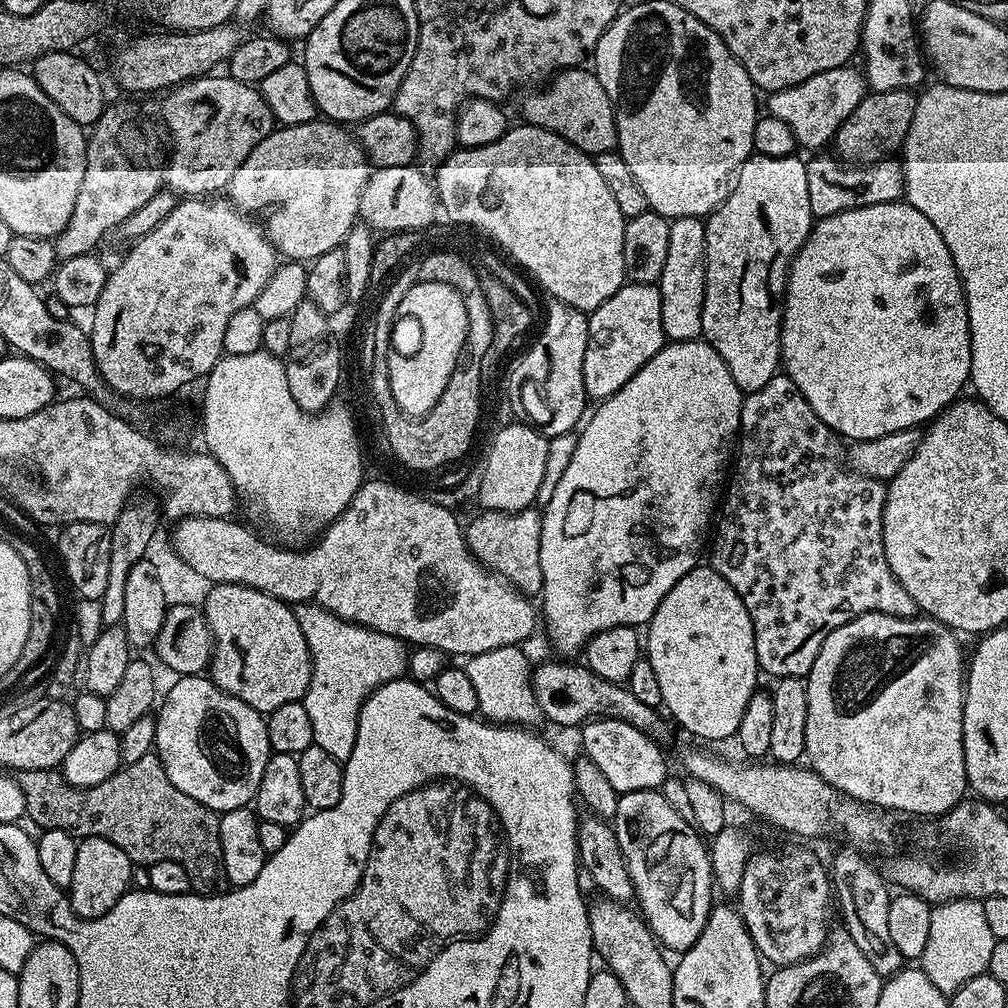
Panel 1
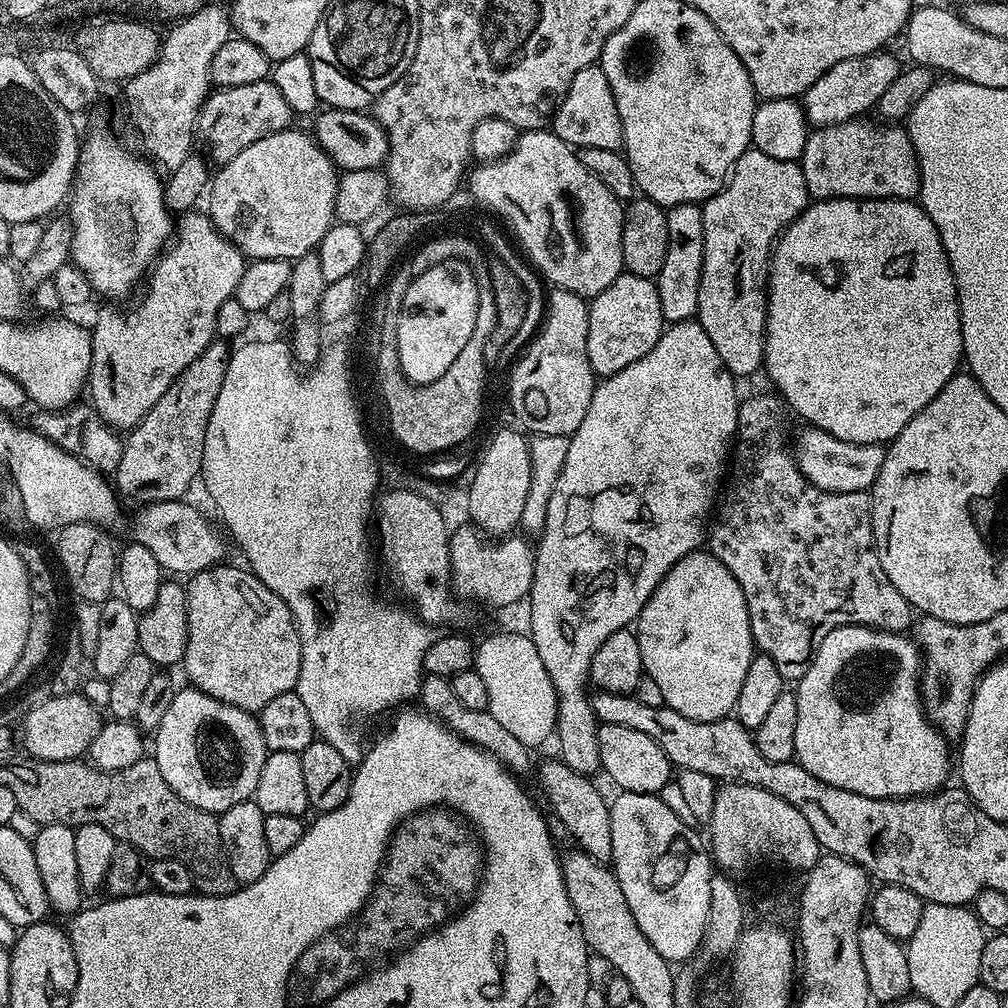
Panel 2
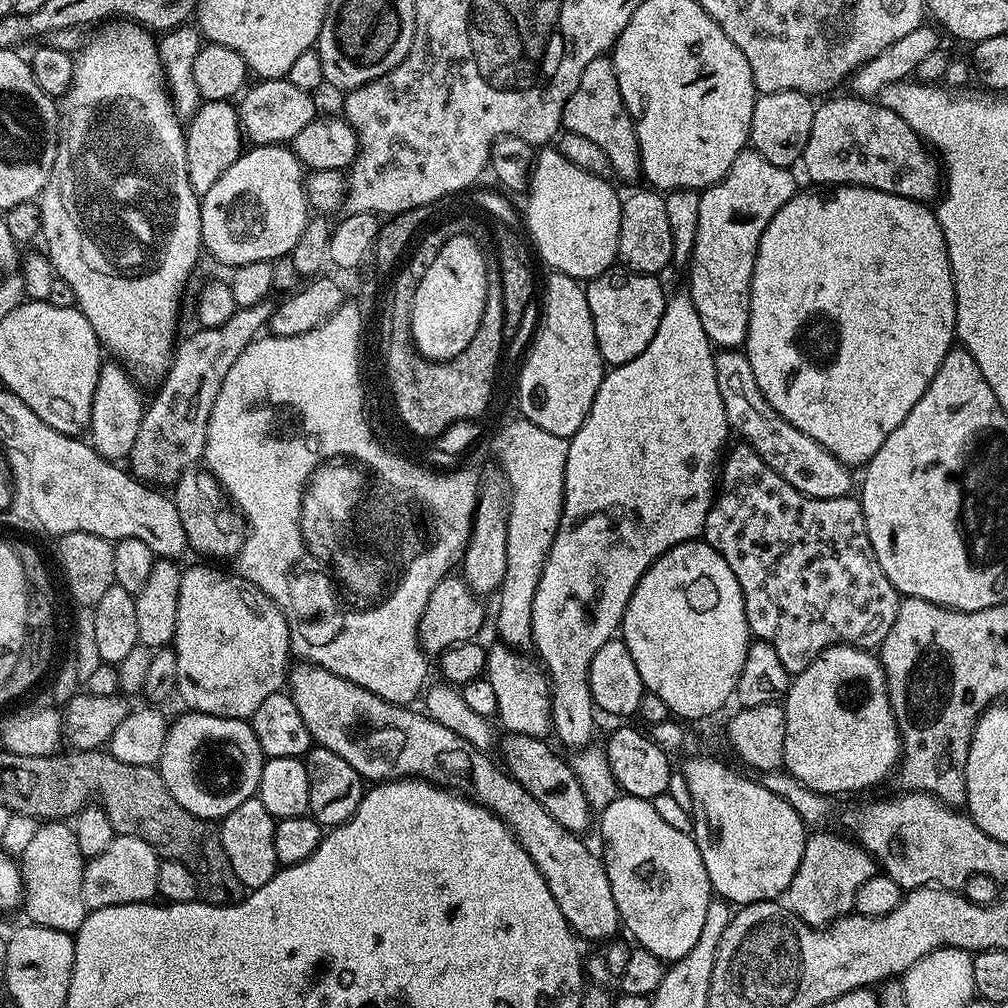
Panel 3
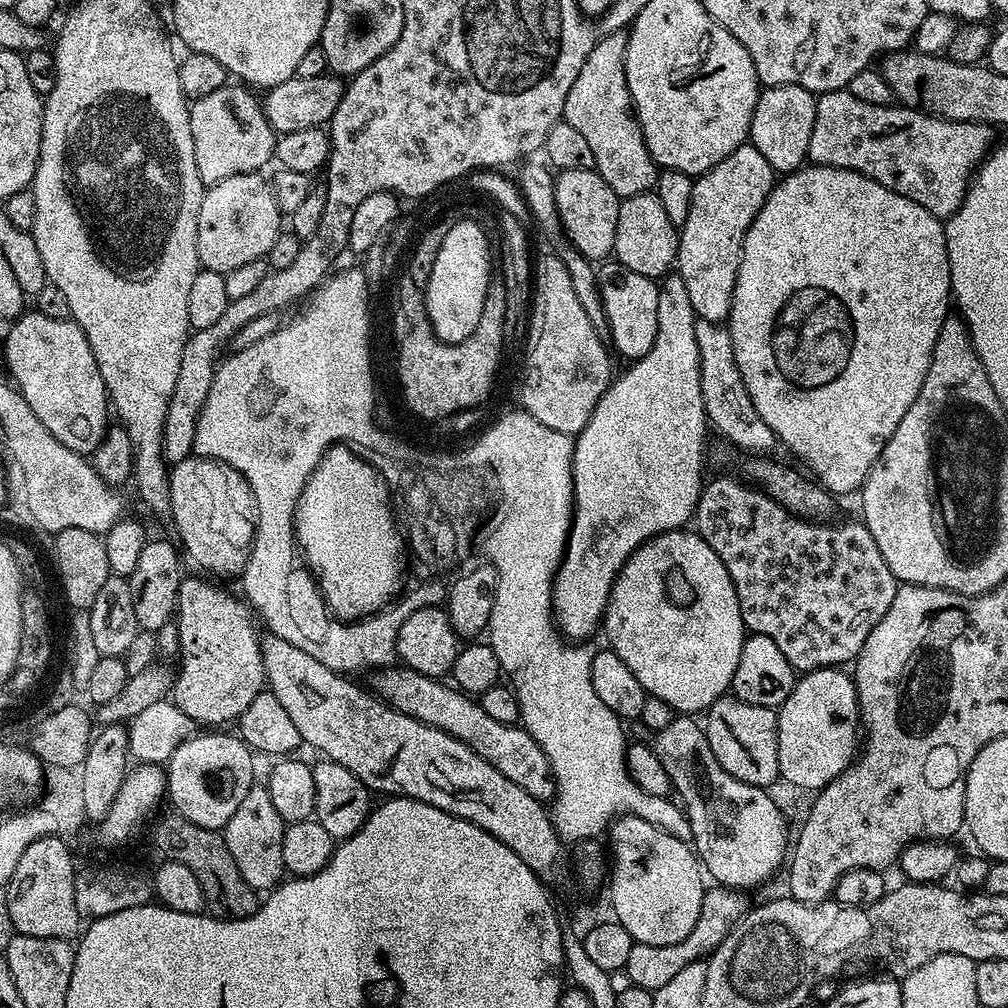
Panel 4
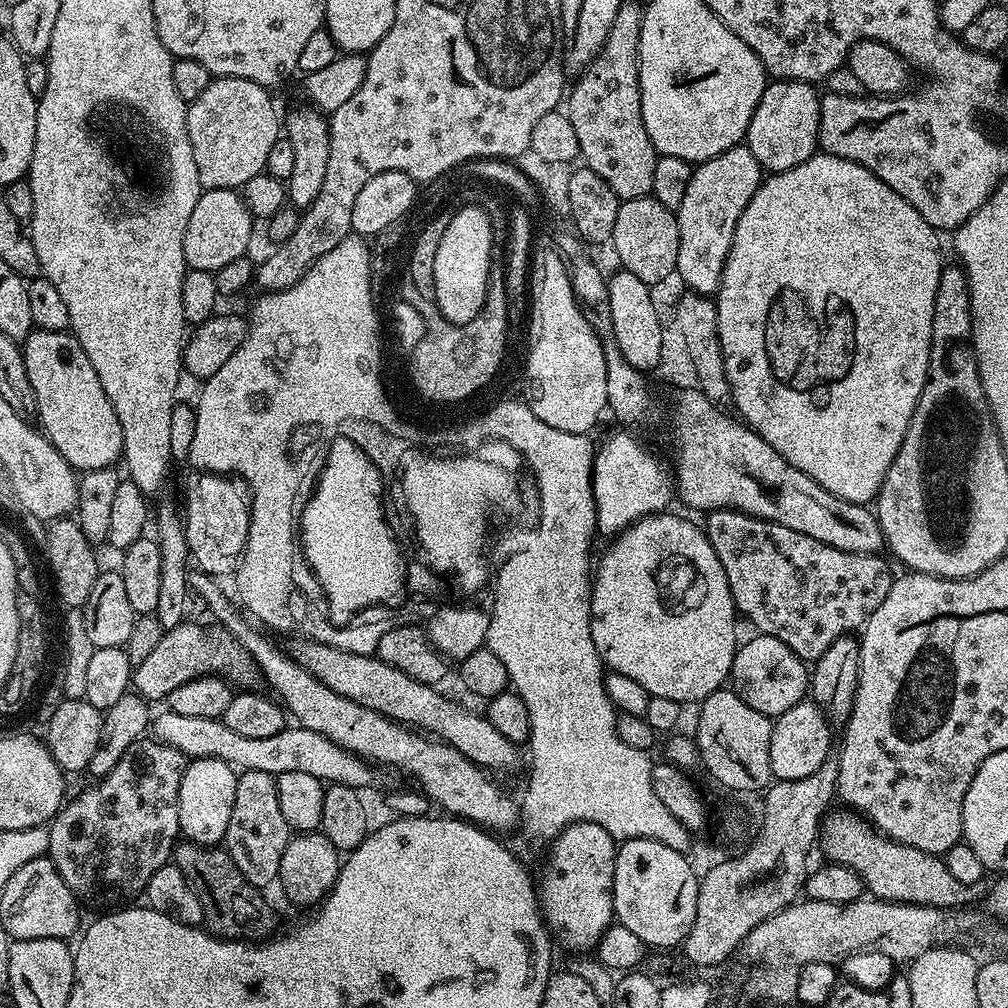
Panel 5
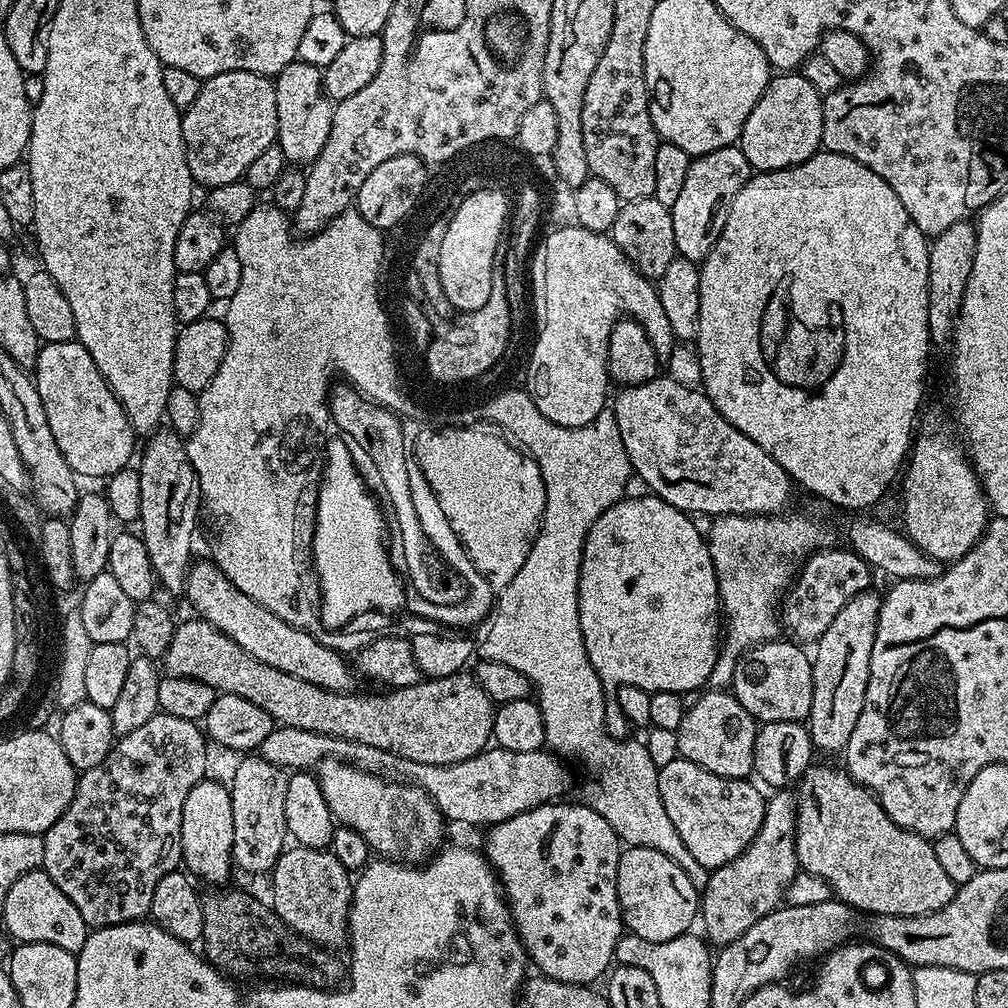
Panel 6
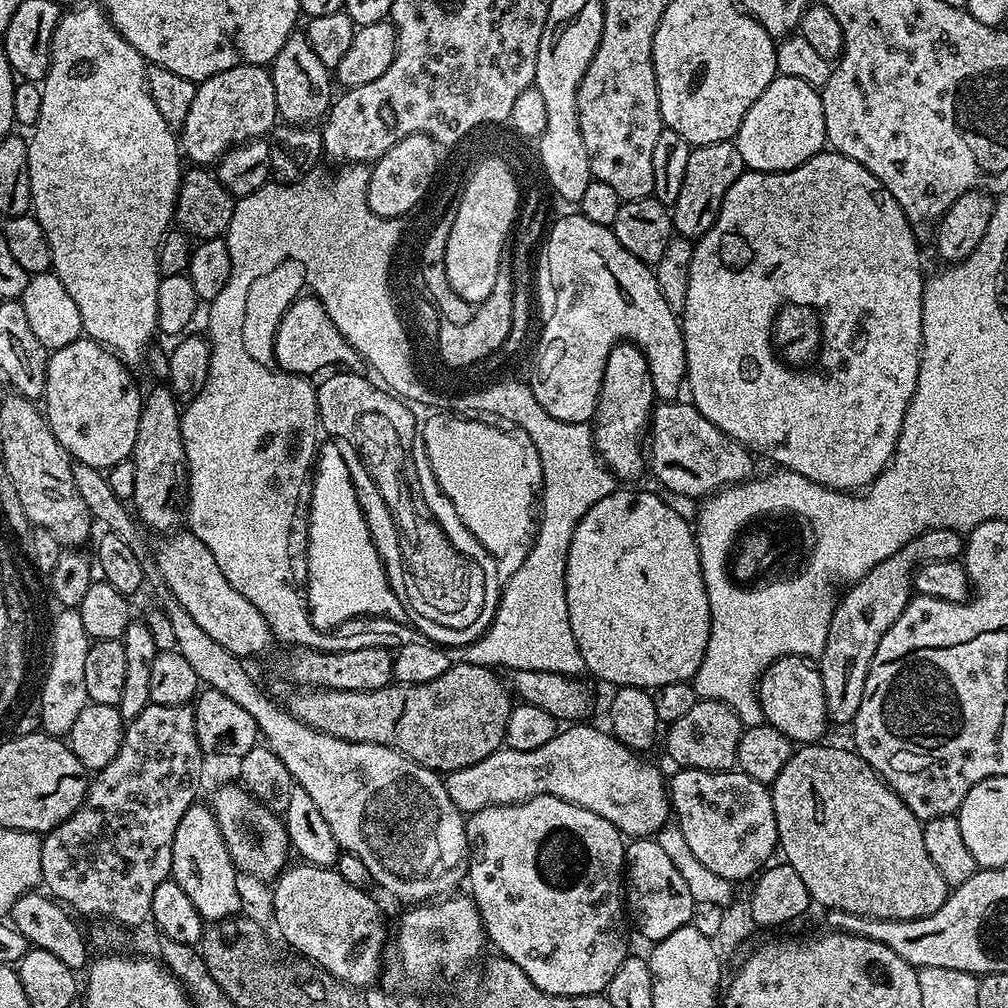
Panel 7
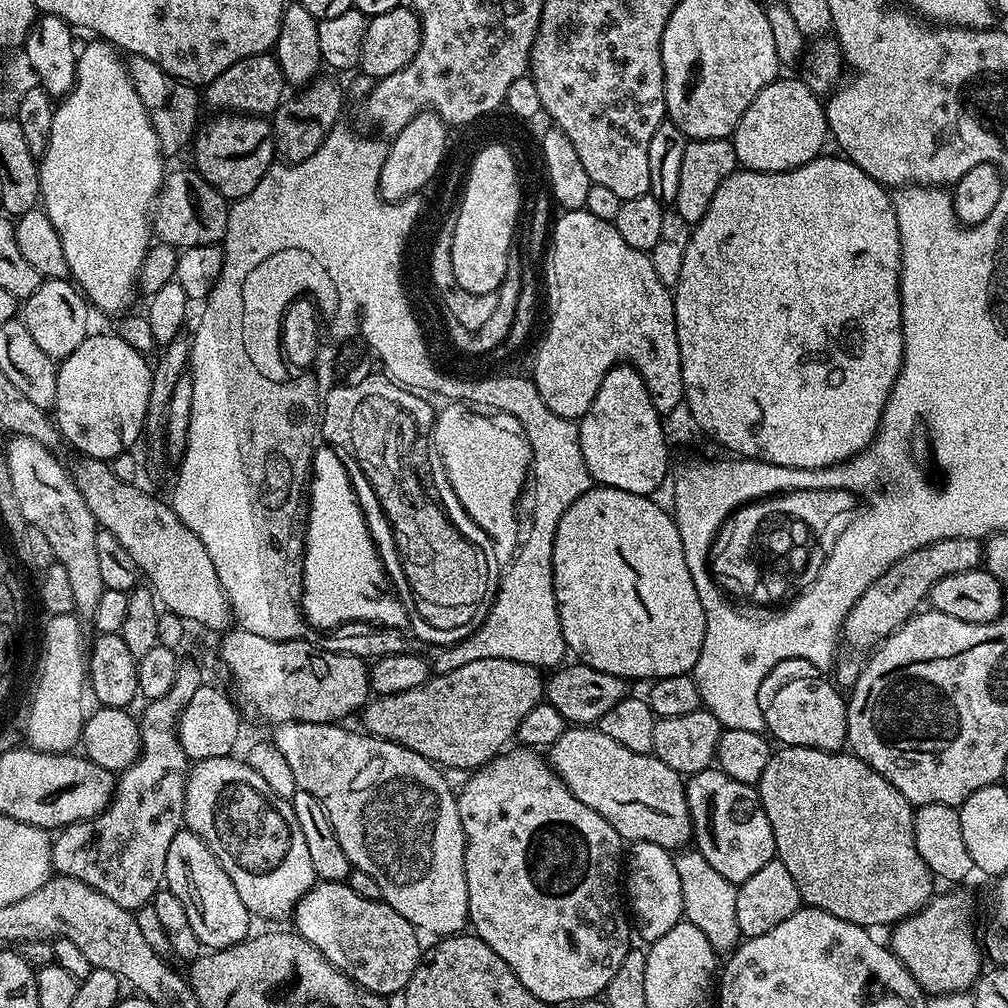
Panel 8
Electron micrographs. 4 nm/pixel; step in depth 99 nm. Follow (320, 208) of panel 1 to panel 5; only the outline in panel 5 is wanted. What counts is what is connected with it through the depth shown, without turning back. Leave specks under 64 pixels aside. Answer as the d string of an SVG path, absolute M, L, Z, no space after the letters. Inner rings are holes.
M209 188L201 191L198 202L194 202L194 211L190 213L190 223L186 225L186 238L182 238L182 250L191 270L202 270L215 274L222 270L234 258L242 258L249 251L248 243L252 240L254 217L251 208L244 202L243 195L234 188Z

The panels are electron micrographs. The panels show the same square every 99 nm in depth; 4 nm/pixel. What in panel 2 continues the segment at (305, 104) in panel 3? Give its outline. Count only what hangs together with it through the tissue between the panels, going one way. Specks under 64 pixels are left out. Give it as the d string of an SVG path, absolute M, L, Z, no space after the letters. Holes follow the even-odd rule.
M271 79L259 80L250 82L250 86L216 88L210 91L200 108L198 136L208 143L208 148L216 159L215 163L221 165L246 150L246 146L258 142L258 138L285 131L292 119L292 107L288 105L286 98L282 98L278 86L274 86Z

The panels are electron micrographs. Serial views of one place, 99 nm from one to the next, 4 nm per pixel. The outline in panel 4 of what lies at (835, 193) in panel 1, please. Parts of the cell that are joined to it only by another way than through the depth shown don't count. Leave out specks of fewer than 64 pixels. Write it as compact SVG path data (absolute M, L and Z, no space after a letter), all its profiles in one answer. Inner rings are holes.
M847 90L831 93L830 100L832 104L816 109L814 134L810 134L808 160L812 164L845 168L858 174L866 174L866 178L882 182L886 190L894 190L894 194L902 194L918 202L918 206L926 206L930 214L934 214L942 221L947 221L948 217L953 216L962 206L976 169L983 164L985 156L994 147L994 139L992 140L994 128L990 124L970 120L944 120L940 116L907 106L862 102L862 98L854 98Z

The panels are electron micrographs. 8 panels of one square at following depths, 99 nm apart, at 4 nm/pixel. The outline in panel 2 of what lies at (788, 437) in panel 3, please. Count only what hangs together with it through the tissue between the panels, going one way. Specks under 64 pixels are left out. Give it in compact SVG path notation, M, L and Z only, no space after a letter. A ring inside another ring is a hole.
M804 426L796 436L794 459L800 472L813 484L827 492L868 492L882 470L886 448L883 444L842 442L821 428Z

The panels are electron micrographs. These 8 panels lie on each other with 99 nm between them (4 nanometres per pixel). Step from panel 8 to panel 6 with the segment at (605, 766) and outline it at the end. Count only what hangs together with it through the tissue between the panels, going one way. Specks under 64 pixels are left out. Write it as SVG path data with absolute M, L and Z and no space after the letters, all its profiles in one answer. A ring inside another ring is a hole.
M276 726L270 734L266 734L266 738L259 746L258 754L266 762L285 770L312 770L323 760L343 760L346 764L353 764L355 768L365 768L367 772L374 772L388 780L399 780L401 784L416 784L417 787L426 790L426 794L430 794L430 798L445 818L449 821L457 820L460 824L484 824L483 826L501 824L502 821L528 812L532 808L559 801L563 797L560 795L572 784L572 776L568 773L567 766L564 765L567 763L559 755L548 750L518 754L514 750L492 746L466 762L430 766L420 762L410 762L406 758L395 756L392 752L378 750L374 746L366 746L353 740L340 740L336 736L314 734L310 730Z

